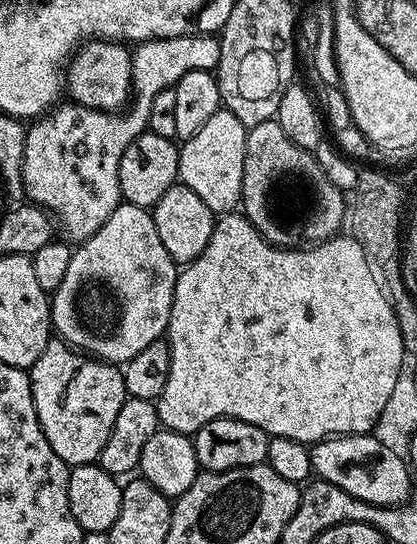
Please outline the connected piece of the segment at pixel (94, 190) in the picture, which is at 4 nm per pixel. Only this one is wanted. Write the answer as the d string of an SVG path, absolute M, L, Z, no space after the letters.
M215 34L178 36L136 43L131 52L132 97L126 110L98 112L74 102L63 102L52 108L50 112L38 117L26 129L23 137L24 197L30 203L40 204L54 216L61 232L64 232L62 235L68 241L82 242L88 240L93 234L97 234L97 230L105 226L109 214L113 214L113 210L117 210L120 206L121 154L125 154L125 150L129 150L129 142L133 142L145 130L145 113L149 110L149 106L153 106L153 98L157 98L161 90L174 88L176 82L184 74L189 74L189 70L205 70L206 72L214 70L220 58L219 36Z

